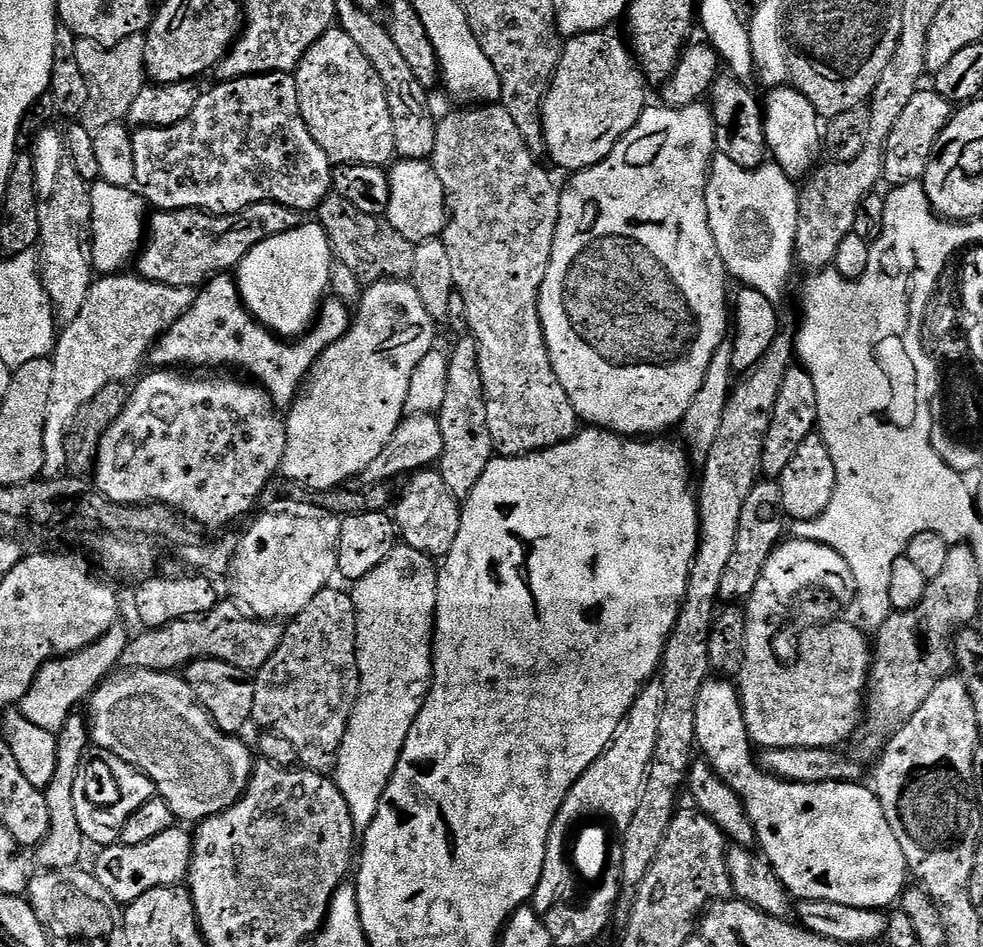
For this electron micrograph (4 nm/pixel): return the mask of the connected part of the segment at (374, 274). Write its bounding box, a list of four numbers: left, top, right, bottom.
[316,191,416,285]

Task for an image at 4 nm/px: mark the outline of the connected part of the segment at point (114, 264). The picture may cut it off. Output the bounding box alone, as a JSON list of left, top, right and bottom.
[90,182,146,274]

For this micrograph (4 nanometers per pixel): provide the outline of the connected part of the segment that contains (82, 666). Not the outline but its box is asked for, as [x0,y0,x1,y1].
[19,626,129,733]

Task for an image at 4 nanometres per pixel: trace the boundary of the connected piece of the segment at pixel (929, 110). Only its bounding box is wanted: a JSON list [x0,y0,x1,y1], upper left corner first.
[884,90,954,182]

